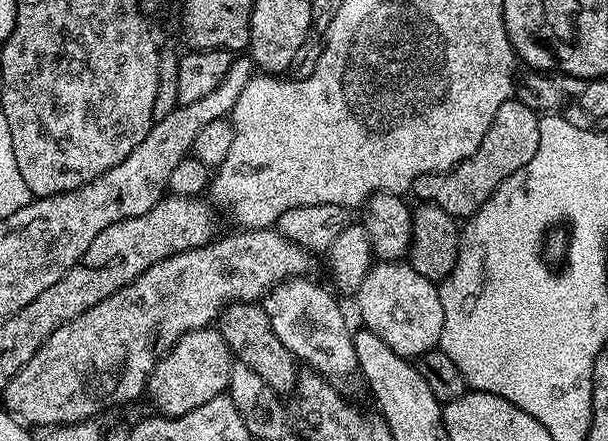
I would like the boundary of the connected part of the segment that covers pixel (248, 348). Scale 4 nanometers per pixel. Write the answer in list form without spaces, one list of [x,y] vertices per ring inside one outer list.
[[[239,301],[226,306],[218,317],[216,328],[231,354],[241,364],[252,367],[252,371],[256,371],[256,375],[260,375],[260,379],[264,379],[268,387],[272,387],[280,395],[295,392],[300,376],[299,362],[290,354],[288,347],[280,343],[276,331],[272,331],[272,323],[268,323],[268,315],[261,304]]]

